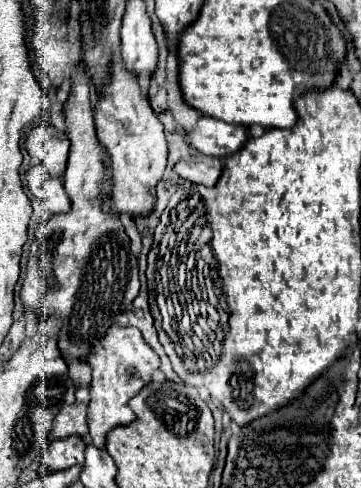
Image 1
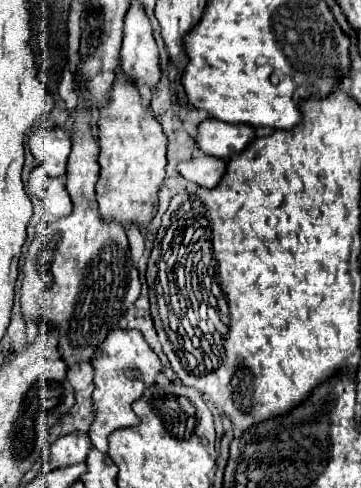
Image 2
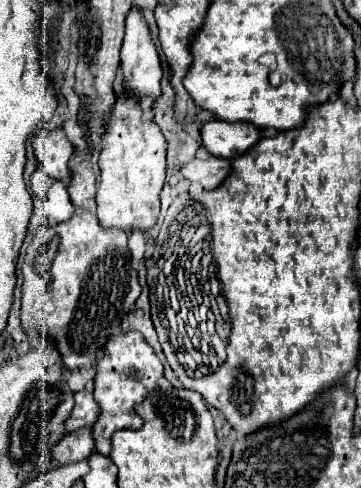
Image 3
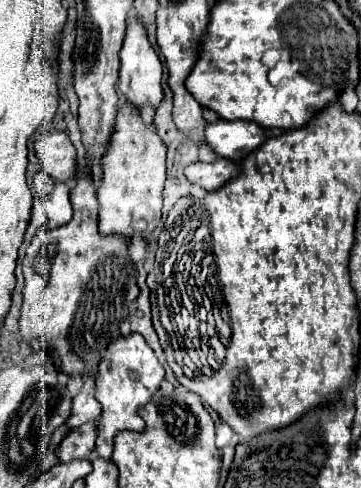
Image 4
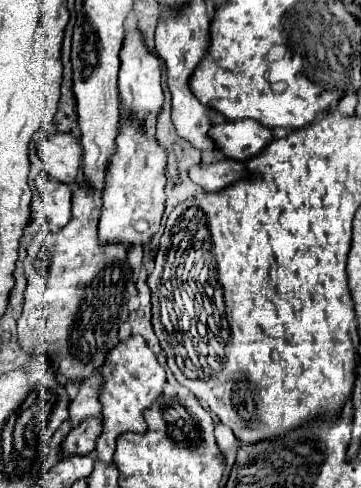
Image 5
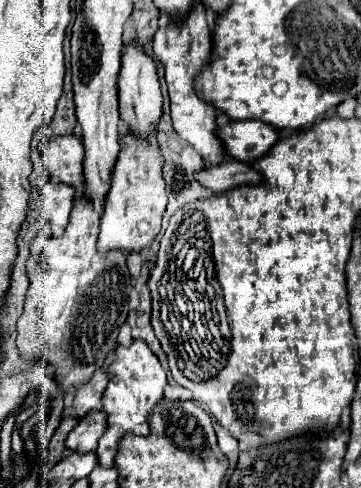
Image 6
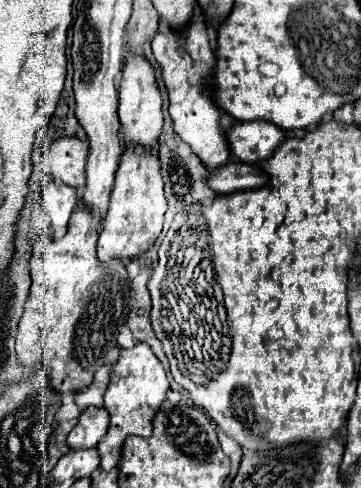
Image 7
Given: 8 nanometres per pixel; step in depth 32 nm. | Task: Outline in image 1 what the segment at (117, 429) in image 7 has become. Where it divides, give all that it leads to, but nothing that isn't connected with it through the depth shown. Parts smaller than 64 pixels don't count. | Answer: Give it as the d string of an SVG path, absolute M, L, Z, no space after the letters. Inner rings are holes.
M114 324L92 346L92 352L88 354L88 366L92 368L88 430L90 430L90 438L92 438L94 446L104 450L104 440L106 440L108 430L130 424L136 418L128 406L128 400L134 394L138 394L146 382L152 380L152 370L160 366L160 358L146 344L146 340L142 338L138 328Z

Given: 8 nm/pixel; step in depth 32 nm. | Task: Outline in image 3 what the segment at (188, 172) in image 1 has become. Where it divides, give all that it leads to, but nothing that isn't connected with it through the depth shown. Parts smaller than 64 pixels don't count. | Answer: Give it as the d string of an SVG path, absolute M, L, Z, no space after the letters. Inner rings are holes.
M210 156L208 160L190 160L182 168L184 178L190 182L198 182L204 190L214 190L220 186L220 182L230 174L230 160L224 158L214 158Z

